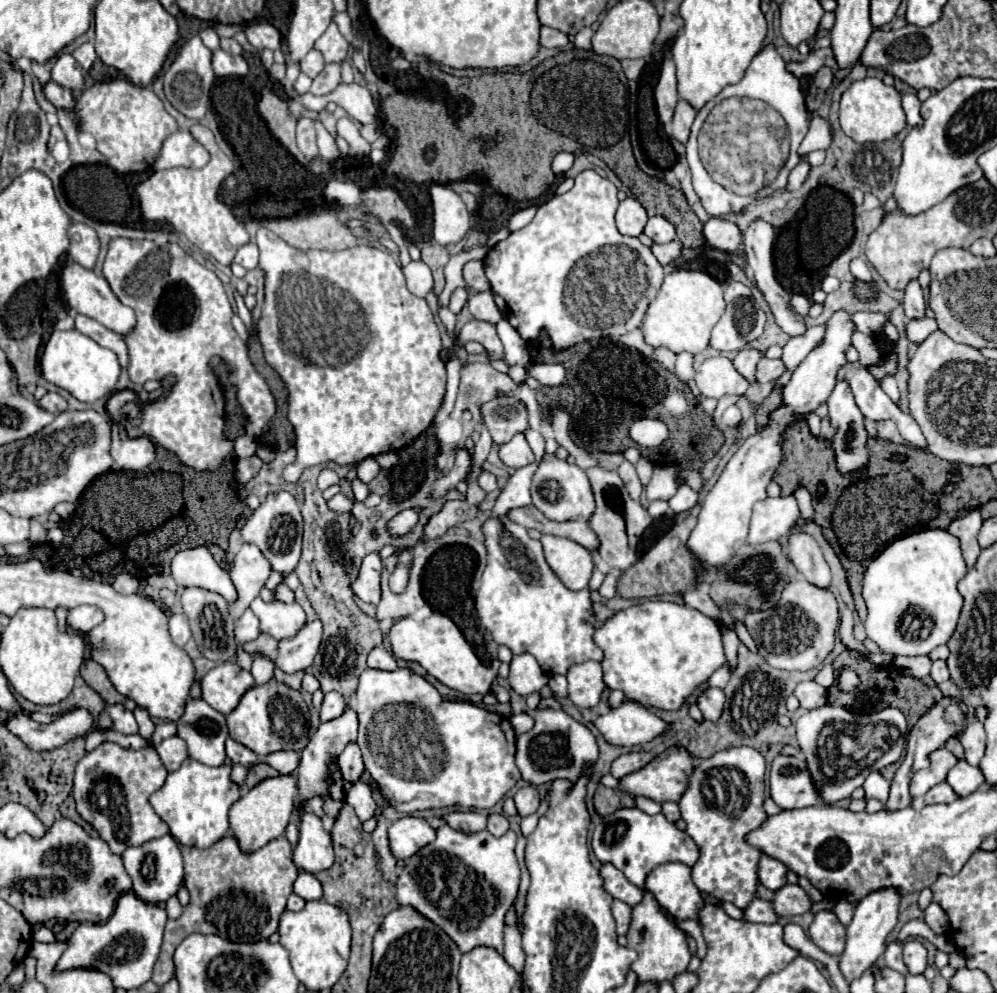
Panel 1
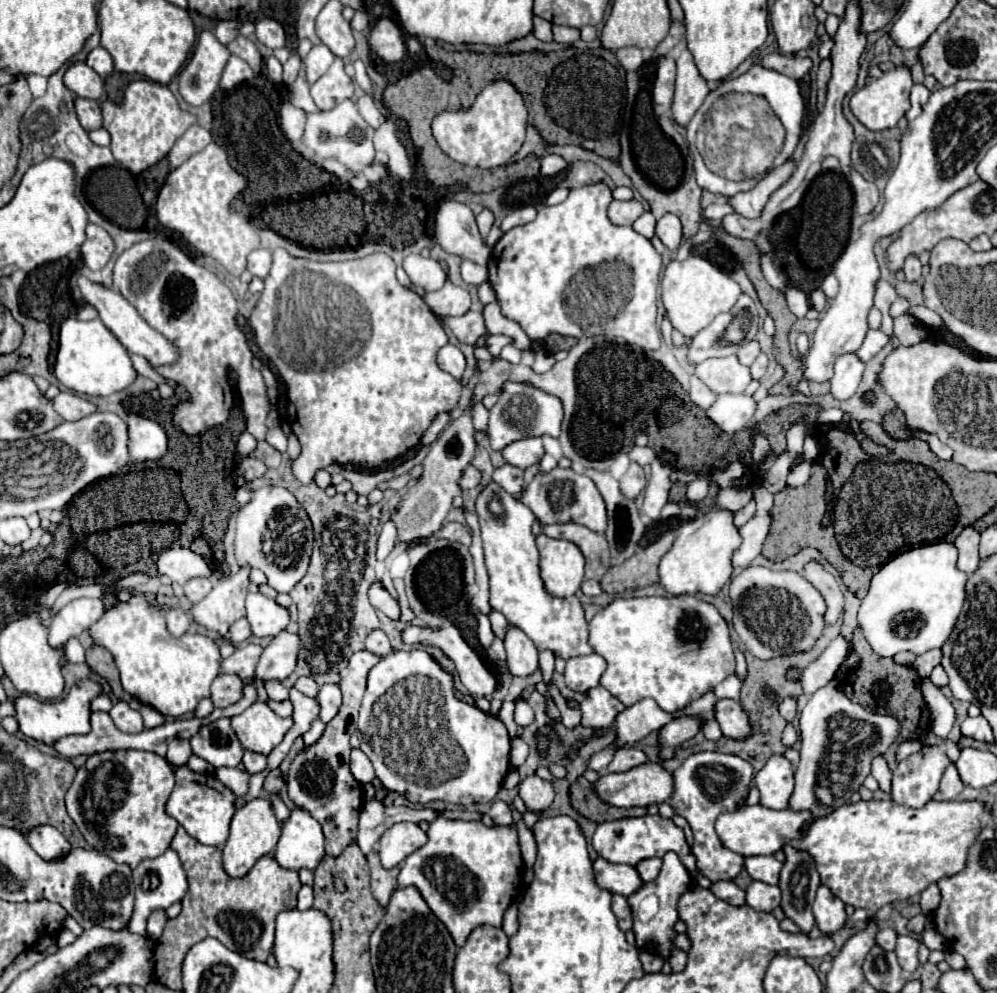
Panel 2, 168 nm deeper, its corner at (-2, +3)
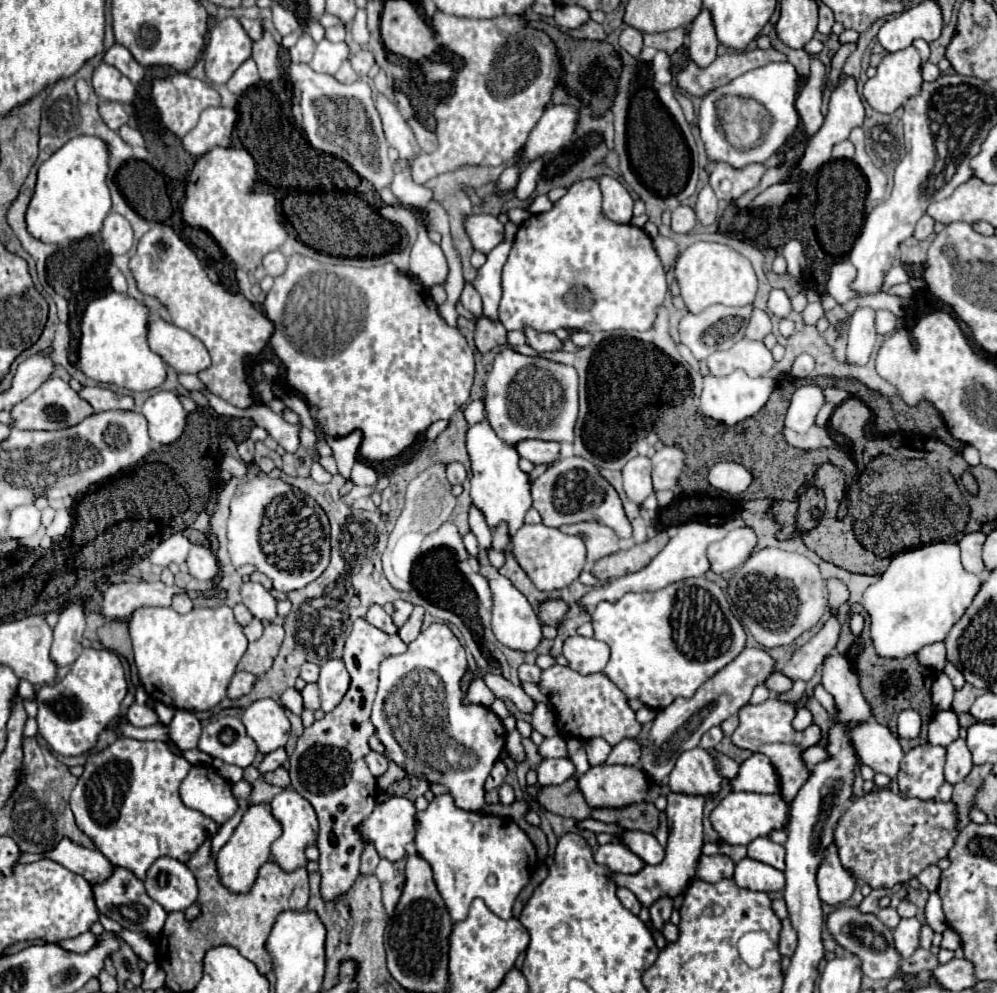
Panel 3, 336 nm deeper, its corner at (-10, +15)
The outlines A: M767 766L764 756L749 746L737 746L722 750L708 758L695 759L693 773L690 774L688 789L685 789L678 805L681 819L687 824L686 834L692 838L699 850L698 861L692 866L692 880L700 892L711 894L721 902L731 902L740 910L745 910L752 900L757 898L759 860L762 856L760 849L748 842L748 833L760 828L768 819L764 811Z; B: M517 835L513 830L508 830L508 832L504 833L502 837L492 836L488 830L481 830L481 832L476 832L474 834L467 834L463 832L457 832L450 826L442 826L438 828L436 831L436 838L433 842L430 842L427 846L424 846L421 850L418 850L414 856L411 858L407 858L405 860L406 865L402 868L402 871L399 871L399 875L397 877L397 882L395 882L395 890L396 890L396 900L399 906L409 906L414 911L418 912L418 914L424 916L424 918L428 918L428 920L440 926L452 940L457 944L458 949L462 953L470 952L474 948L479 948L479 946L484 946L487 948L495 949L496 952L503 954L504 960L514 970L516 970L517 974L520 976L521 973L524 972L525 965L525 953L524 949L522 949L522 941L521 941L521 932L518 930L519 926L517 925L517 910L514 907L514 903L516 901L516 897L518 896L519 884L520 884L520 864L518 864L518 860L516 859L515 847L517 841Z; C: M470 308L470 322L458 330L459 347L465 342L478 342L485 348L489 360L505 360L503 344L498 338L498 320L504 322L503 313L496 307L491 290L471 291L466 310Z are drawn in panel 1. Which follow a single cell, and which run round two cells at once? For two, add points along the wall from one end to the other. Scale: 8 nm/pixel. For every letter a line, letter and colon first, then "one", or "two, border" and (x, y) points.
A: one
B: two, border (513, 907), (505, 914), (503, 953)
C: two, border (470, 318), (482, 319), (497, 326)

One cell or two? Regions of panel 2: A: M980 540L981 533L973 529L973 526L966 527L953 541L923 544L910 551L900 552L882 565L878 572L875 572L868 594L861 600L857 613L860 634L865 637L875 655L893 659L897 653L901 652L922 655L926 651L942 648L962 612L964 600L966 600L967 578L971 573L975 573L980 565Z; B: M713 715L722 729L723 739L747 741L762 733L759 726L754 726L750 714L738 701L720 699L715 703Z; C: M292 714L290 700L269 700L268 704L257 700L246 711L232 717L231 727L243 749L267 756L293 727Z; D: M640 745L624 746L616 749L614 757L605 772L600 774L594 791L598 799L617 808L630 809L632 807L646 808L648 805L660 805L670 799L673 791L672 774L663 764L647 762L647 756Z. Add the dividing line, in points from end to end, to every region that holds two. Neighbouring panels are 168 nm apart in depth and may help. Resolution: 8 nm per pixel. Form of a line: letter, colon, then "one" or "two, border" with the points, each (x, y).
A: two, border (952, 541), (957, 550), (955, 565), (968, 575)
B: one
C: two, border (266, 704), (280, 716), (290, 718)
D: two, border (647, 762), (622, 772), (605, 772)

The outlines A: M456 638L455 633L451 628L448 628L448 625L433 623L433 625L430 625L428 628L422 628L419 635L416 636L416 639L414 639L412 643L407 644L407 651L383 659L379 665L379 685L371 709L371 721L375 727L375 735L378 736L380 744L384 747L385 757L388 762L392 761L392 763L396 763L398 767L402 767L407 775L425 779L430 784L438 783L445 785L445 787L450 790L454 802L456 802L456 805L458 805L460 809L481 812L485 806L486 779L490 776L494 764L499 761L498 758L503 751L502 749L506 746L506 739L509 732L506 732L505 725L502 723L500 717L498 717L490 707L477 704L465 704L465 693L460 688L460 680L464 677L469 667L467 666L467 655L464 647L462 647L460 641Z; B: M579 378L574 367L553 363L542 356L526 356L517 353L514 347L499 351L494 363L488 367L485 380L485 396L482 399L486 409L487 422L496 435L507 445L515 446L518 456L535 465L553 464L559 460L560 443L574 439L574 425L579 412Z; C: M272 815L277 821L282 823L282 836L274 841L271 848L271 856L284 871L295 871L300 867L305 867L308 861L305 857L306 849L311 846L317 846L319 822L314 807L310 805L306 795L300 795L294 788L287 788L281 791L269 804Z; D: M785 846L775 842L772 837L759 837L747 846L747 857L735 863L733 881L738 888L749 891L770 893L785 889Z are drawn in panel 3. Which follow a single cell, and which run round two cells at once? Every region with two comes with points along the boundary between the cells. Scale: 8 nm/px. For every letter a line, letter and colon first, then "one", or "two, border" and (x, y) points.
A: one
B: two, border (557, 442), (555, 440), (539, 438), (523, 438), (515, 446)
C: one
D: two, border (747, 857), (760, 860), (782, 871)

